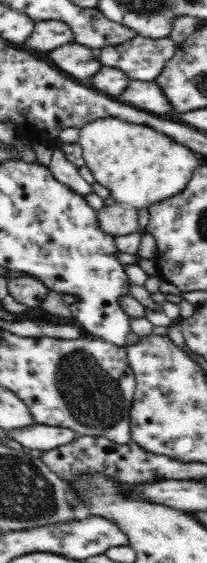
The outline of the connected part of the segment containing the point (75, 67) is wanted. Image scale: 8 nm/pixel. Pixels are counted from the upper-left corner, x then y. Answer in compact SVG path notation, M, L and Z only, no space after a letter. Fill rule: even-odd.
M81 44L64 45L63 48L50 51L48 56L51 57L53 64L57 64L57 69L81 80L95 76L103 66L99 58L95 56L95 50Z

